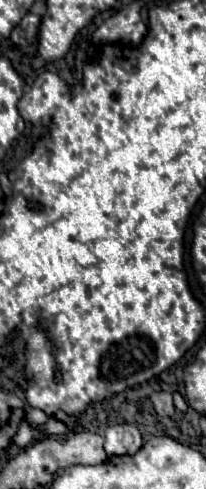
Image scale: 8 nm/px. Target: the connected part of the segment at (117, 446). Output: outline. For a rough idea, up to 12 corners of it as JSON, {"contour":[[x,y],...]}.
{"contour":[[131,424],[109,426],[107,456],[133,454],[141,434]]}

